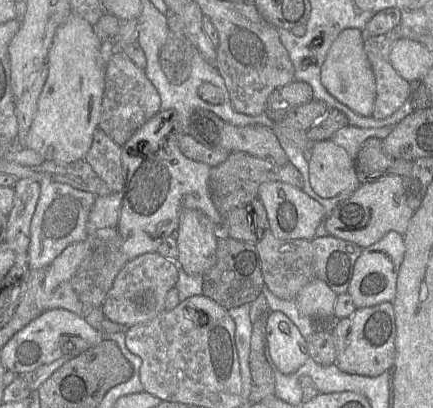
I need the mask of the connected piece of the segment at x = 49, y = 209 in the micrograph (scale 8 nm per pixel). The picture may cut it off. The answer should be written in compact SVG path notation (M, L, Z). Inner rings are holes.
M43 178L40 196L30 225L28 247L29 269L47 268L70 244L83 241L88 236L87 223L96 195L70 185Z

